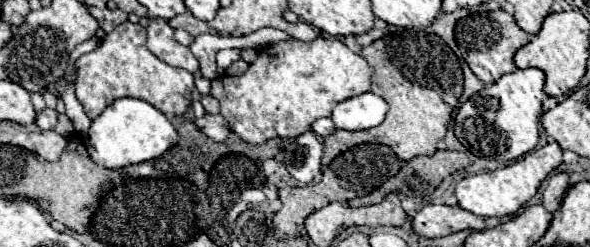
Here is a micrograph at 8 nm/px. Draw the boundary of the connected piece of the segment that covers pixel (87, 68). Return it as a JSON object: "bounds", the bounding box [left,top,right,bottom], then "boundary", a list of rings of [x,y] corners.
{"bounds":[75,23,193,119],"boundary":[[[121,23],[111,33],[101,39],[99,47],[91,53],[81,55],[77,61],[77,83],[75,95],[83,105],[89,119],[95,119],[103,113],[107,105],[121,97],[137,97],[151,103],[155,109],[171,115],[185,115],[191,105],[193,93],[193,75],[185,69],[171,67],[159,61],[147,49],[147,29],[141,23]]]}

